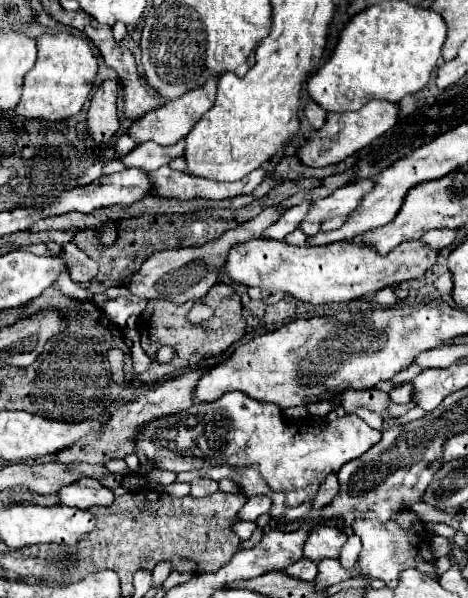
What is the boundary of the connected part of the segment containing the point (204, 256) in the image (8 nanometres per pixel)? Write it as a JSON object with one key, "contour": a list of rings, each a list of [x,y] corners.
{"contour":[[[266,208],[262,210],[254,220],[240,224],[234,230],[224,232],[220,238],[206,242],[204,246],[192,246],[192,248],[176,248],[176,250],[162,250],[154,252],[142,268],[132,276],[128,290],[134,296],[140,298],[168,298],[174,304],[184,304],[194,298],[202,298],[216,282],[218,282],[218,272],[224,268],[224,262],[228,258],[228,250],[240,242],[248,242],[252,238],[260,238],[262,232],[274,224],[280,218],[278,208]]]}

